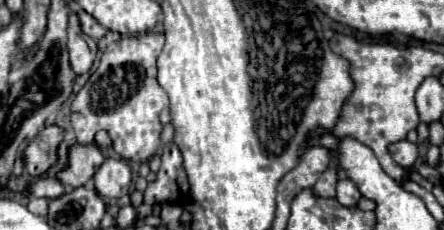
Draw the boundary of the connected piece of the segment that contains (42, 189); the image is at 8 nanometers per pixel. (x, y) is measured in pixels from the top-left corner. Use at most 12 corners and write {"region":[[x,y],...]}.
{"region":[[38,178],[32,194],[38,198],[58,198],[66,190],[60,180]]}

